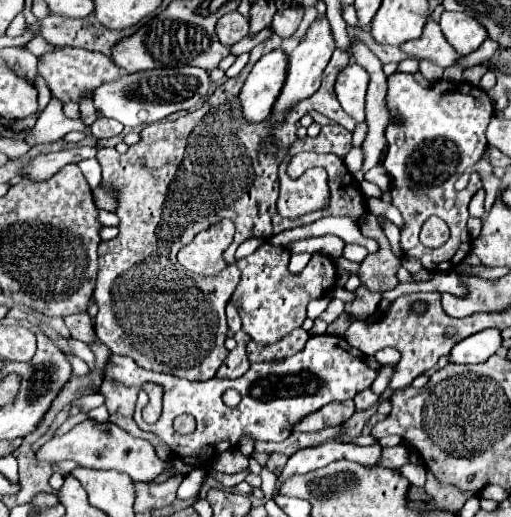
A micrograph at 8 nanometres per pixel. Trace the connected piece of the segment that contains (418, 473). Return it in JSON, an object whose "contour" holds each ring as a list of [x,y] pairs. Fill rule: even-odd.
{"contour":[[[407,463],[401,467],[401,475],[405,475],[413,487],[419,487],[419,489],[425,487],[425,467],[423,465]]]}

